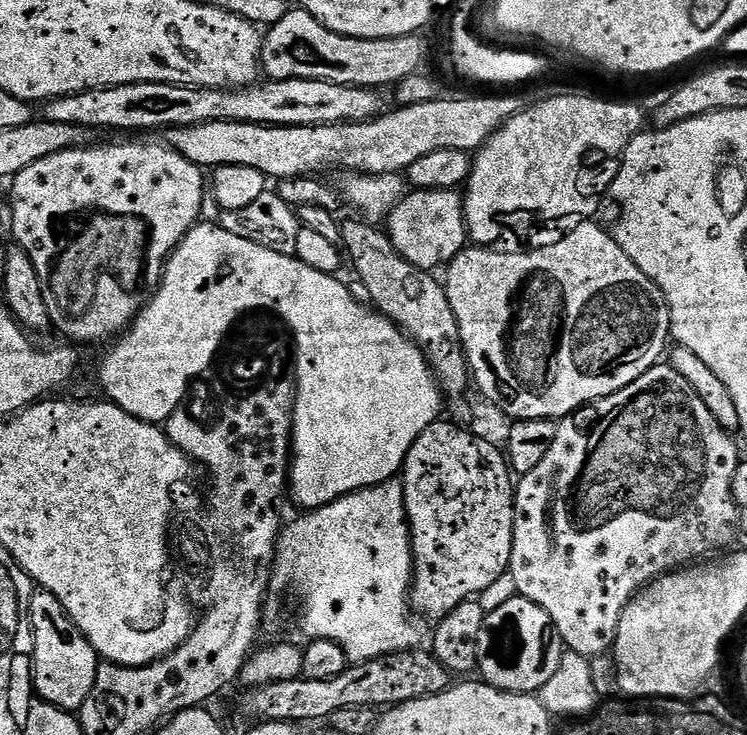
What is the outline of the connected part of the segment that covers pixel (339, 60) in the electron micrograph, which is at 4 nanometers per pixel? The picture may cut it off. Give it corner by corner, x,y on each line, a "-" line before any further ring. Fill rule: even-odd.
296,6
289,10
286,18
282,18
282,22
267,29
260,46
260,67
268,80
310,78
380,90
383,84
395,86
399,80
405,80
425,67
428,44
422,37
413,34
367,40
339,36
334,30
322,26
318,18

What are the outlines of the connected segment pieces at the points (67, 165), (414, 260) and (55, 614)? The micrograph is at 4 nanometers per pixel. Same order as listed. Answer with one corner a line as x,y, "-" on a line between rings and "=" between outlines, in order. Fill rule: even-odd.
120,138
117,144
93,142
83,148
62,150
58,154
50,154
50,158
42,158
42,162
34,162
34,166
26,166
26,170
22,170
11,181
12,236
16,239
13,241
19,248
26,250
26,254
30,254
30,262
34,262
34,270
38,270
38,282
42,282
42,298
46,298
46,310
52,319
52,328
64,335
61,337
77,345
100,344
103,340
112,342
131,328
136,321
136,315
147,306
148,301
159,290
168,257
201,219
200,211
204,208
204,196
206,200
205,169
178,154
178,150
174,150
166,142
160,141
159,144
156,140
148,139
152,138
=
417,188
409,191
404,199
399,200
386,217
386,231
390,242
394,242
394,250
406,258
414,266
425,270
436,270
436,267
451,264
452,259
463,252
469,243
468,226
464,217
464,197
457,189
422,190
=
37,587
30,601
32,617
32,674
37,697
65,712
75,713
84,705
96,681
98,657
94,646
66,614
62,602
46,589

